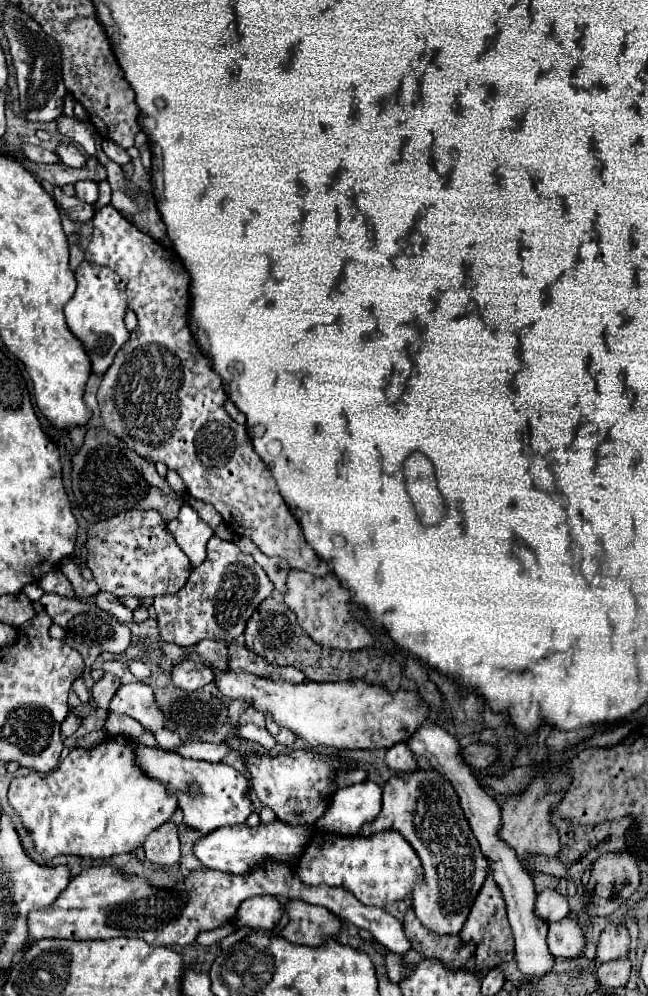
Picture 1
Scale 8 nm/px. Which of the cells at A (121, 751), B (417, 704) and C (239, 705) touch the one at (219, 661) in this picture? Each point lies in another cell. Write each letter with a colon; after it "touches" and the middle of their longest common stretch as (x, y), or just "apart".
A: apart
B: touches (219, 668)
C: apart

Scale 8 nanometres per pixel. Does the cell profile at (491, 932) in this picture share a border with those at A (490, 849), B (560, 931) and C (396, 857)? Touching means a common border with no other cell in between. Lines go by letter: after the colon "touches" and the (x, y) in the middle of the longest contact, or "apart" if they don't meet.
A: touches (506, 912)
B: apart
C: apart

